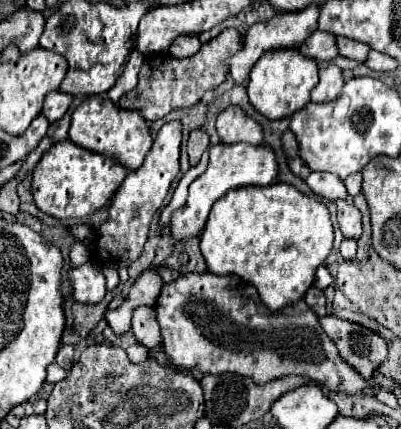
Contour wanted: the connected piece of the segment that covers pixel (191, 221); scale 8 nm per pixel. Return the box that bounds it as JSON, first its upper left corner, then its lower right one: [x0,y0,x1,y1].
[168,143,278,245]

